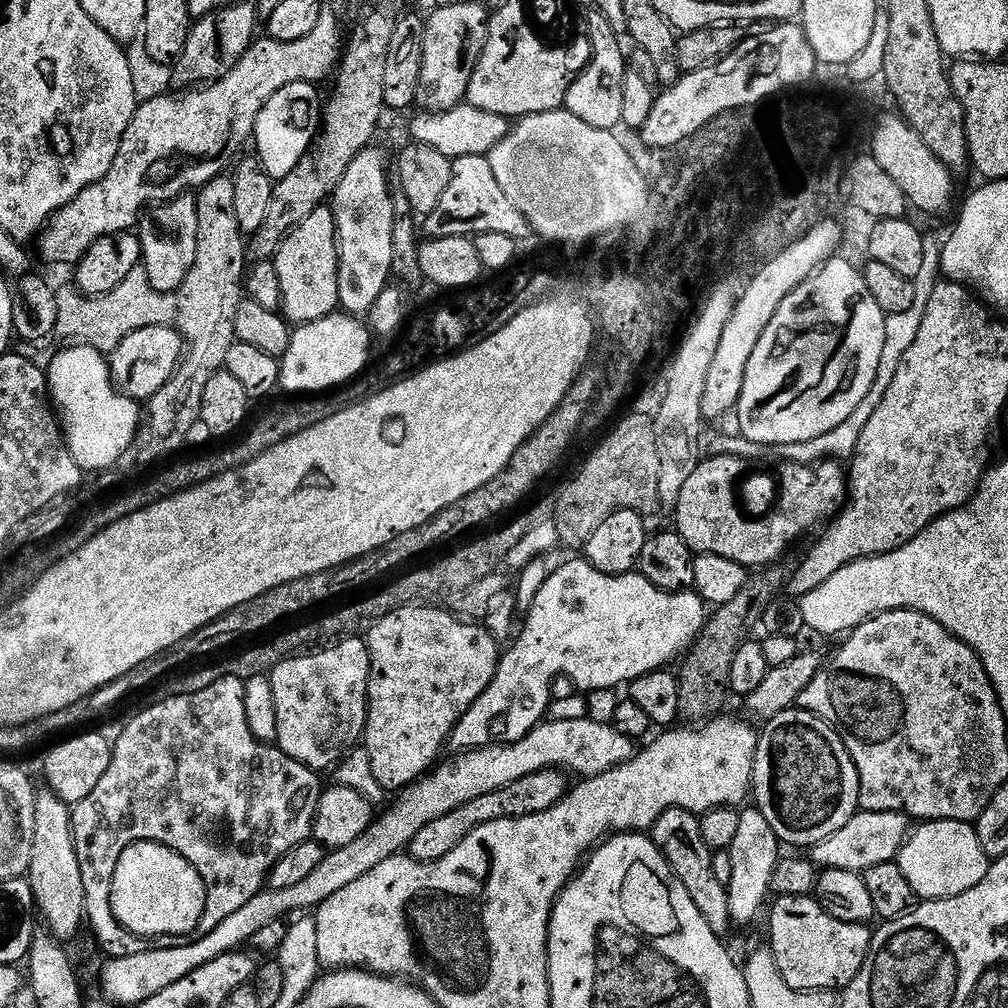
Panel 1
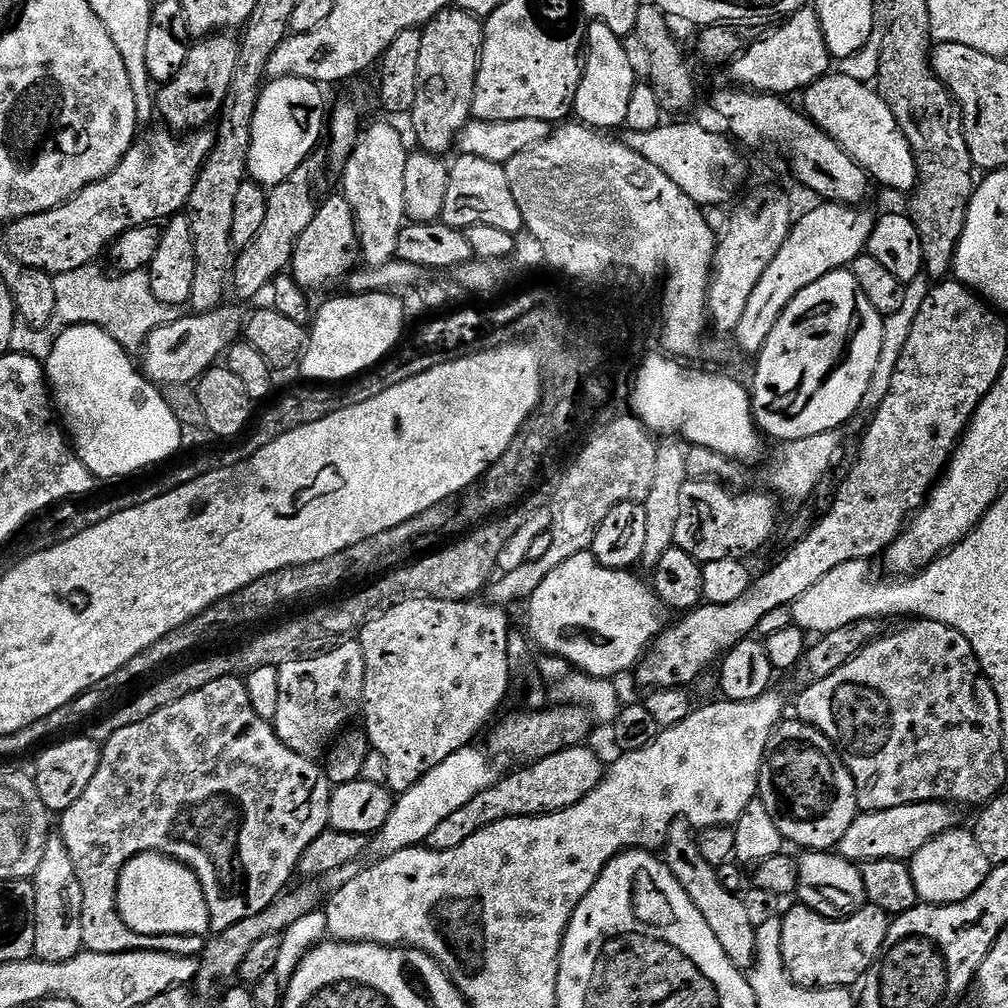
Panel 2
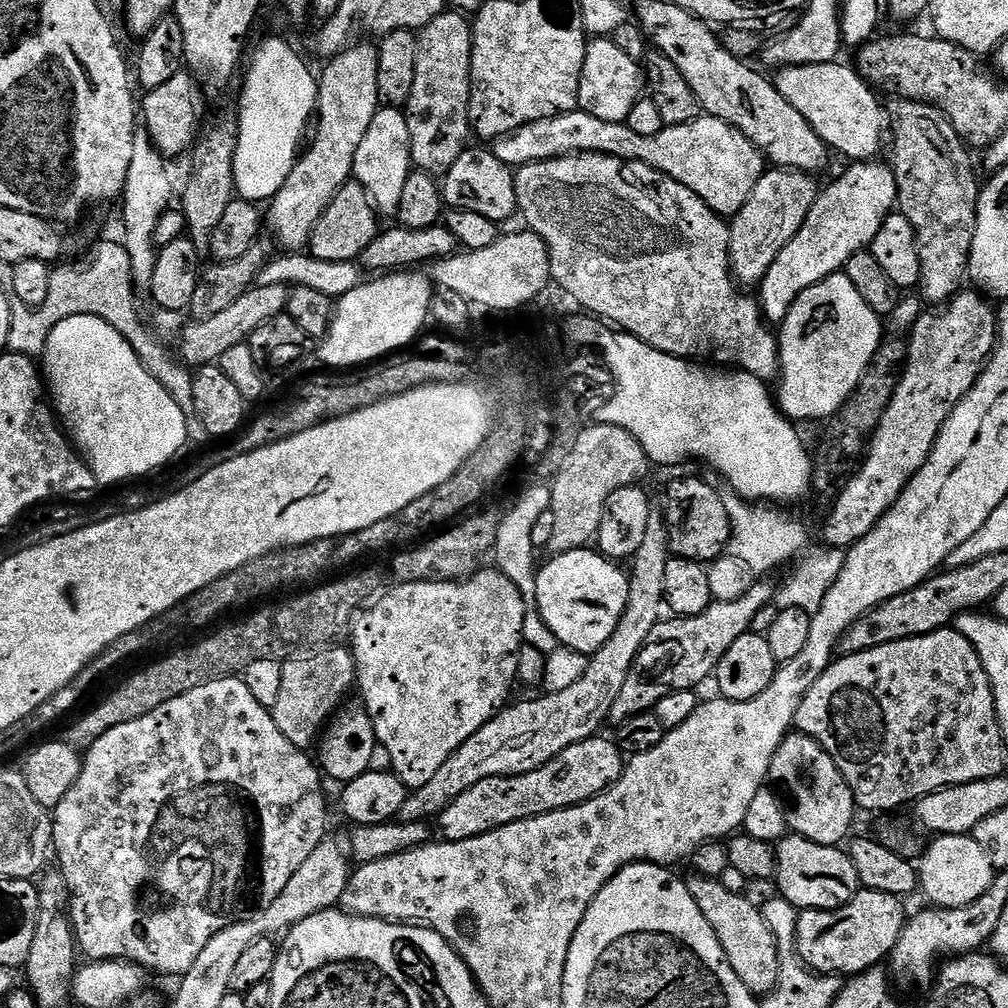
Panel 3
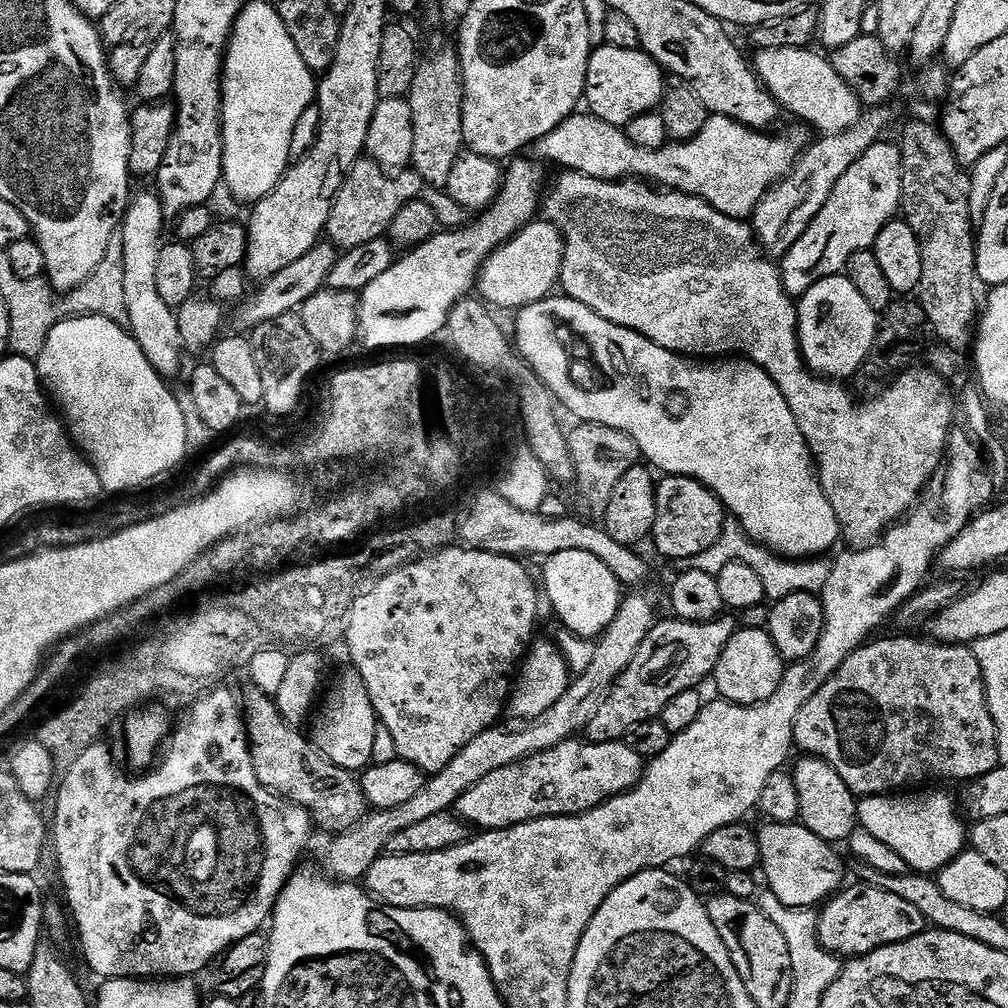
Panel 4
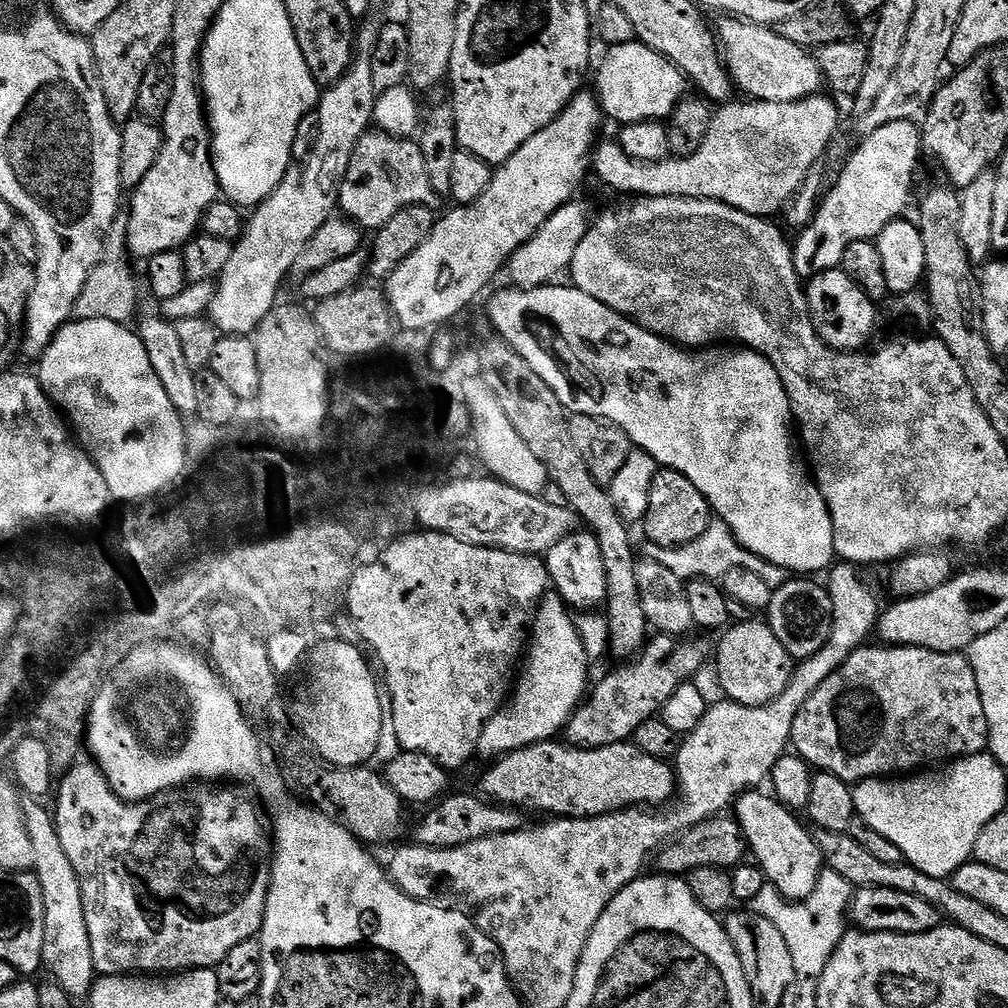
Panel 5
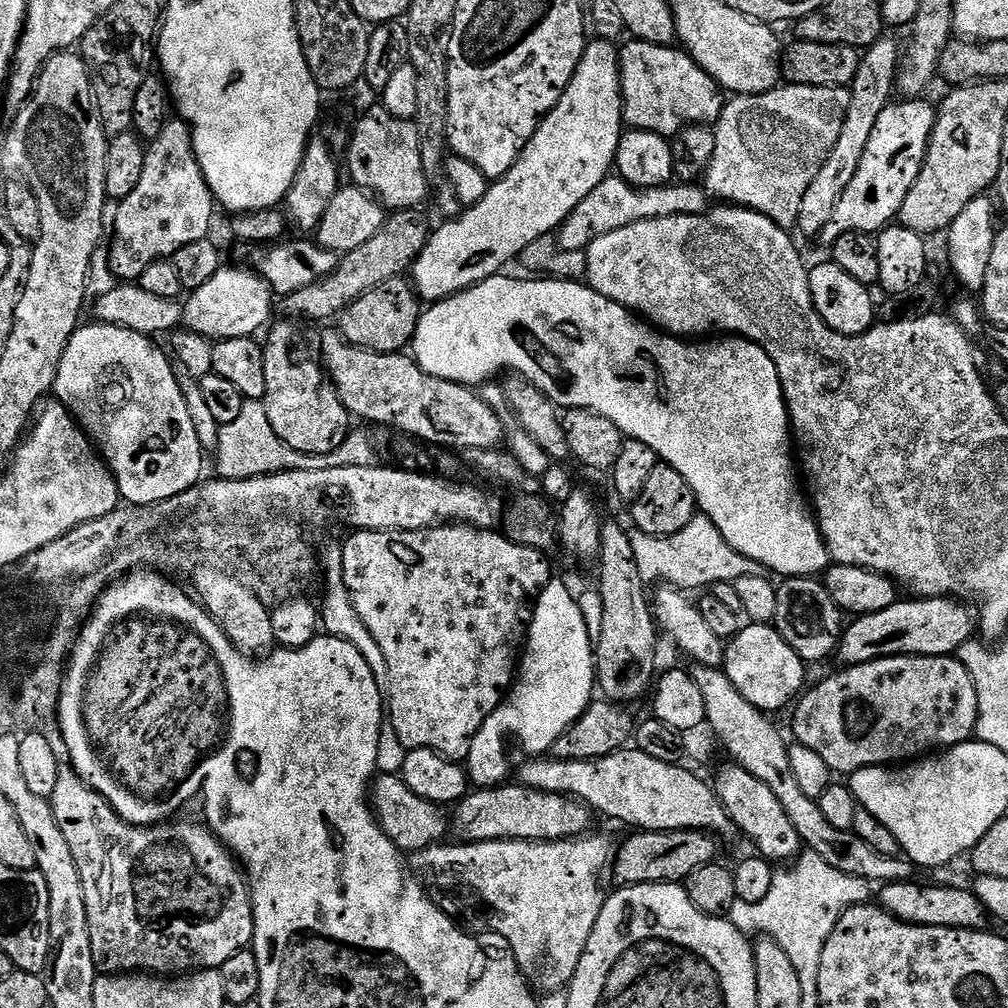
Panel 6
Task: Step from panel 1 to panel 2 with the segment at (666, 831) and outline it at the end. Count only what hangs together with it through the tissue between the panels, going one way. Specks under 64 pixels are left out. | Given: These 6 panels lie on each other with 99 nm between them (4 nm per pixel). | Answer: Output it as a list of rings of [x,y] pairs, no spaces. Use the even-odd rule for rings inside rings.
[[[676,820],[670,826],[668,839],[664,842],[662,849],[662,859],[668,865],[670,874],[678,878],[682,890],[690,894],[690,902],[698,906],[698,914],[706,918],[706,926],[714,930],[714,938],[718,938],[722,950],[726,950],[726,958],[734,962],[734,966],[741,970],[751,969],[756,961],[756,924],[752,916],[748,913],[748,908],[739,899],[737,893],[726,890],[718,882],[717,867],[706,862],[699,853],[697,837],[694,829],[686,820]]]

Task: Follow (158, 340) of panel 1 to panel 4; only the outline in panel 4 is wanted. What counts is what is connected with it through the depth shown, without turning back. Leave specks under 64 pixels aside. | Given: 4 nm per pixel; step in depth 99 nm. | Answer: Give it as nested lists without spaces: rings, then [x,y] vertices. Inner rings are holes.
[[[321,242],[315,244],[308,253],[298,262],[290,262],[278,274],[274,274],[270,279],[263,281],[256,292],[256,297],[245,299],[239,305],[241,307],[236,312],[236,317],[231,317],[230,324],[233,324],[235,331],[240,334],[251,333],[252,329],[262,326],[262,322],[270,322],[270,318],[282,318],[282,314],[296,312],[314,294],[318,294],[328,283],[330,270],[334,270],[338,249],[330,243]]]

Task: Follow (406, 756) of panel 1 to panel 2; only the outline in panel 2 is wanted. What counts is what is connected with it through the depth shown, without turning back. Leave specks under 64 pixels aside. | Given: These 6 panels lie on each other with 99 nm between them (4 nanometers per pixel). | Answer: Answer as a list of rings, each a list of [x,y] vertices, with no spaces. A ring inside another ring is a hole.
[[[422,596],[419,598],[404,598],[391,606],[385,607],[379,614],[373,615],[368,623],[360,629],[358,633],[358,643],[362,654],[366,658],[366,682],[364,683],[364,706],[362,709],[363,731],[368,734],[368,743],[371,751],[382,754],[386,762],[387,787],[393,793],[399,794],[410,790],[419,780],[438,762],[446,762],[450,754],[458,750],[469,747],[472,740],[484,727],[489,727],[488,719],[500,708],[500,703],[508,696],[508,687],[512,684],[514,673],[510,668],[510,662],[507,656],[507,640],[510,631],[508,616],[503,607],[498,604],[490,604],[475,599],[471,600],[433,600],[431,596]]]

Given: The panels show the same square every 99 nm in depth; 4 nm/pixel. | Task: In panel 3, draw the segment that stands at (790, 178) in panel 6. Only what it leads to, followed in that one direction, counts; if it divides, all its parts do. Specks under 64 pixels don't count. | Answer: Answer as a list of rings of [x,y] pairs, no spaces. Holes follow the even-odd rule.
[[[577,110],[530,122],[517,132],[500,137],[490,150],[513,170],[521,169],[525,164],[557,160],[581,152],[601,152],[603,156],[616,156],[625,162],[642,162],[674,178],[674,182],[686,186],[686,190],[694,190],[706,206],[725,218],[737,216],[742,206],[746,206],[754,186],[758,186],[758,178],[766,171],[764,153],[756,149],[746,134],[707,114],[701,114],[689,124],[673,128],[665,126],[658,134],[647,136],[630,130],[626,122],[602,122],[602,118],[594,118],[594,114]]]

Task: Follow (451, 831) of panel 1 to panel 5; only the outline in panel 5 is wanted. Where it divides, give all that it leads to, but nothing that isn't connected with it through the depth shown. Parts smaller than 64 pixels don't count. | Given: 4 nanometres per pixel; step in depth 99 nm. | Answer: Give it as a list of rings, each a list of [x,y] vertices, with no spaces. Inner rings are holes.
[[[564,742],[556,743],[525,744],[518,750],[499,757],[493,763],[496,765],[481,778],[479,795],[506,808],[529,808],[532,812],[549,812],[549,817],[552,818],[573,820],[588,820],[591,816],[606,816],[609,812],[622,812],[625,808],[637,806],[664,806],[677,795],[678,785],[673,765],[666,760],[650,758],[650,754],[642,754],[642,750],[638,750],[631,742],[584,751],[571,748]]]

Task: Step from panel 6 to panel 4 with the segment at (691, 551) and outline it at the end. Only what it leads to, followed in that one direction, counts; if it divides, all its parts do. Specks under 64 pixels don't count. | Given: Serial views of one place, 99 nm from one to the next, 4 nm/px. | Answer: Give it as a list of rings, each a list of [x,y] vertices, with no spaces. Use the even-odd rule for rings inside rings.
[[[727,517],[720,532],[718,542],[704,550],[702,554],[684,562],[685,567],[701,570],[704,574],[716,577],[722,572],[723,567],[732,562],[742,562],[754,570],[754,574],[761,578],[765,597],[772,602],[788,597],[790,593],[810,593],[817,595],[821,593],[829,577],[831,565],[822,558],[810,558],[807,560],[795,560],[779,556],[770,551],[755,540],[751,540],[744,532],[744,528],[732,517]]]

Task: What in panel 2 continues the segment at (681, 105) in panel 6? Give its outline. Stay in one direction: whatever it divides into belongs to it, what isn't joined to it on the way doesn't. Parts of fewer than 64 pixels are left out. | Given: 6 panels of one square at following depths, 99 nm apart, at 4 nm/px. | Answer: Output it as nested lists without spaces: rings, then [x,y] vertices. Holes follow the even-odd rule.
[[[602,22],[589,23],[586,28],[584,73],[574,98],[575,119],[593,130],[623,129],[630,106],[630,94],[634,94],[637,83],[638,77],[626,58],[622,37],[614,34],[614,30]]]

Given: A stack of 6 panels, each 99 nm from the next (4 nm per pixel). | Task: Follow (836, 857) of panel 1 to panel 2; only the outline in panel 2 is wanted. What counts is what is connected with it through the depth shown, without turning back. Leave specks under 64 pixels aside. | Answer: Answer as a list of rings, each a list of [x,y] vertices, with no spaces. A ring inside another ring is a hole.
[[[943,800],[894,806],[894,810],[860,812],[850,830],[842,834],[842,842],[838,846],[839,855],[853,862],[882,858],[911,861],[912,857],[918,854],[918,850],[922,850],[922,846],[926,846],[934,838],[957,831],[961,827],[960,812],[961,809],[957,805]]]

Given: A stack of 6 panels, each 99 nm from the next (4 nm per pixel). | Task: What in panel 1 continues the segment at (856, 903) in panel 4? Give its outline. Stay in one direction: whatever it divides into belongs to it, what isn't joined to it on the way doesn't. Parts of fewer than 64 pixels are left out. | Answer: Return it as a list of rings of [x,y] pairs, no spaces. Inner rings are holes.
[[[782,896],[775,902],[776,905],[771,905],[772,917],[768,920],[768,932],[772,935],[770,951],[786,986],[799,992],[831,992],[843,990],[850,982],[854,982],[873,951],[873,929],[868,924],[851,924],[834,918],[812,896]]]

